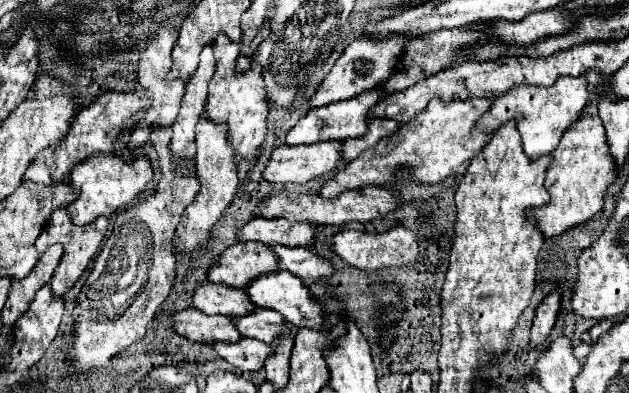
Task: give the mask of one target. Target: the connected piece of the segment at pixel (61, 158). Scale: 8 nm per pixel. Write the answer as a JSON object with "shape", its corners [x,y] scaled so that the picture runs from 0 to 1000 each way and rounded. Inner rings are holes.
{"shape":[[[165,232],[159,247],[153,247],[153,257],[146,257],[137,277],[130,277],[121,303],[114,308],[111,338],[99,354],[99,364],[89,364],[86,374],[73,374],[73,384],[64,384],[54,405],[54,415],[41,430],[41,455],[54,461],[54,466],[67,466],[76,471],[89,455],[111,455],[111,435],[121,415],[134,410],[143,394],[153,389],[175,389],[181,384],[181,359],[184,349],[194,338],[194,323],[200,308],[213,303],[219,308],[226,298],[226,267],[229,252],[210,237],[184,237],[184,232]]]}

